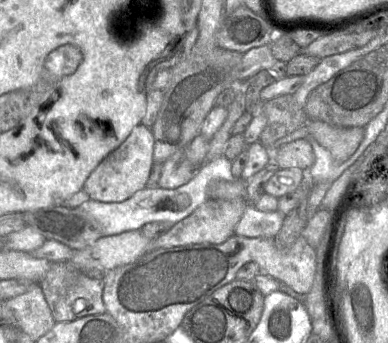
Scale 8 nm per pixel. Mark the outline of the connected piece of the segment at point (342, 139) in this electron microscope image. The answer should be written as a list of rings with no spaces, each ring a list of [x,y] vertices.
[[[309,118],[304,125],[315,140],[331,153],[335,163],[341,163],[353,155],[365,134],[365,127],[343,128]]]

